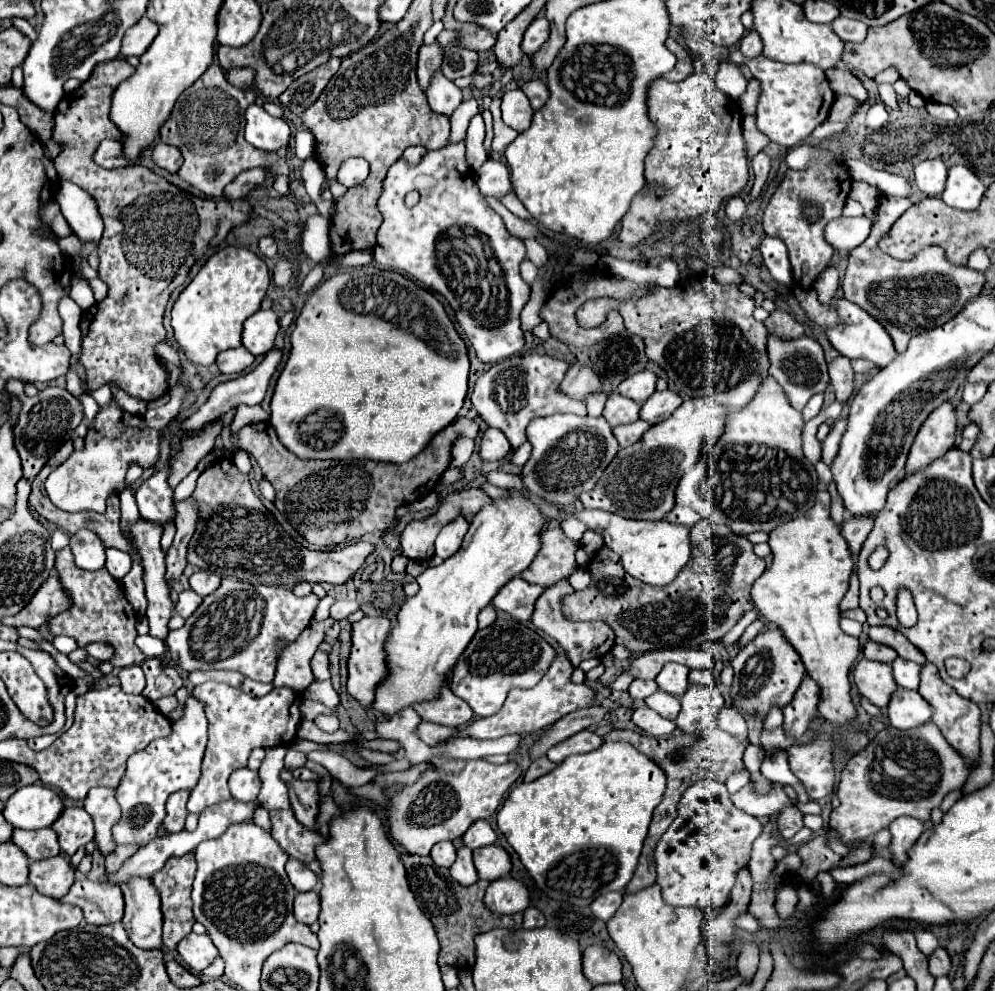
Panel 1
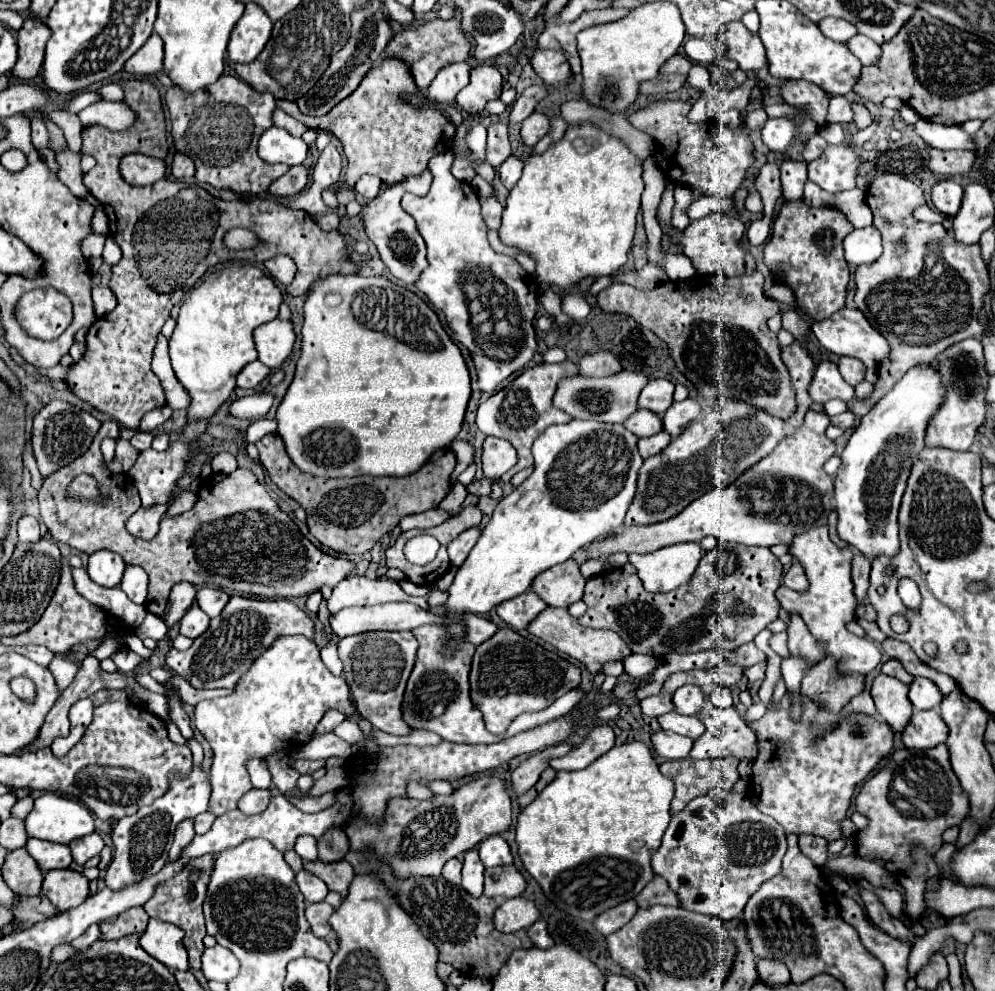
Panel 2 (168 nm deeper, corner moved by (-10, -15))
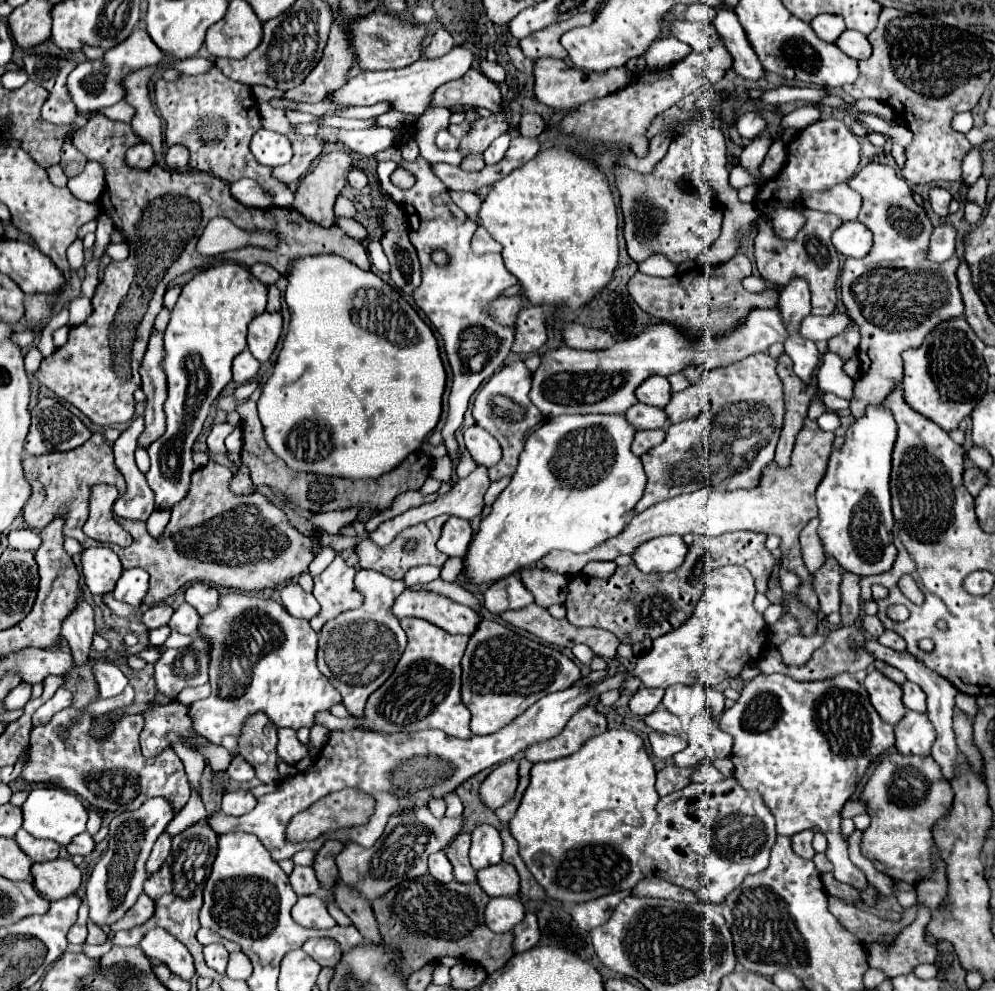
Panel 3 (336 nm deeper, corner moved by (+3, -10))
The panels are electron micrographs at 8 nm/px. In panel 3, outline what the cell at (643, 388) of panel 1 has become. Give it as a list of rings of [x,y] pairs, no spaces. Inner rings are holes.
[[[650,377],[646,381],[640,383],[640,387],[636,387],[634,391],[636,399],[640,403],[648,403],[654,407],[664,407],[670,401],[670,383],[666,377]]]

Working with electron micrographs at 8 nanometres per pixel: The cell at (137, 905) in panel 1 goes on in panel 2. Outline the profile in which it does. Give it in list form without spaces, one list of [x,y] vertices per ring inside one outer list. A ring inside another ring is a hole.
[[[151,918],[145,934],[139,938],[139,944],[143,950],[147,950],[155,960],[163,962],[167,968],[189,970],[181,928]]]

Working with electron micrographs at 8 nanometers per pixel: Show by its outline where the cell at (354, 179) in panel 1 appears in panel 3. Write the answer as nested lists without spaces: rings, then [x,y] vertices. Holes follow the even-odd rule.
[[[354,167],[350,173],[348,173],[348,183],[354,187],[354,189],[364,189],[368,185],[368,177],[362,169]]]

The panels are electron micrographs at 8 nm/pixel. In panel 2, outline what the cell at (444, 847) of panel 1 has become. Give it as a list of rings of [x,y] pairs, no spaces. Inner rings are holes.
[[[451,858],[447,860],[445,868],[443,868],[443,876],[447,880],[451,880],[453,884],[459,884],[461,882],[461,860],[459,858]]]

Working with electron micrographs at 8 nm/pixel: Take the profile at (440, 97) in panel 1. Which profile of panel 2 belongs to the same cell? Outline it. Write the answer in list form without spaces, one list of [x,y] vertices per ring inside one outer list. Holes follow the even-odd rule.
[[[453,62],[439,70],[435,80],[429,86],[429,96],[439,102],[455,102],[455,96],[461,88],[469,84],[471,62]]]

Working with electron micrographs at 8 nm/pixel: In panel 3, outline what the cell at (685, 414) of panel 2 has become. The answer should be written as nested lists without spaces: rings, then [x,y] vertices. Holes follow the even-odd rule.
[[[690,385],[680,393],[672,393],[670,403],[664,407],[668,423],[680,423],[690,417],[698,417],[700,411],[708,405],[708,397],[700,391],[698,385]]]

